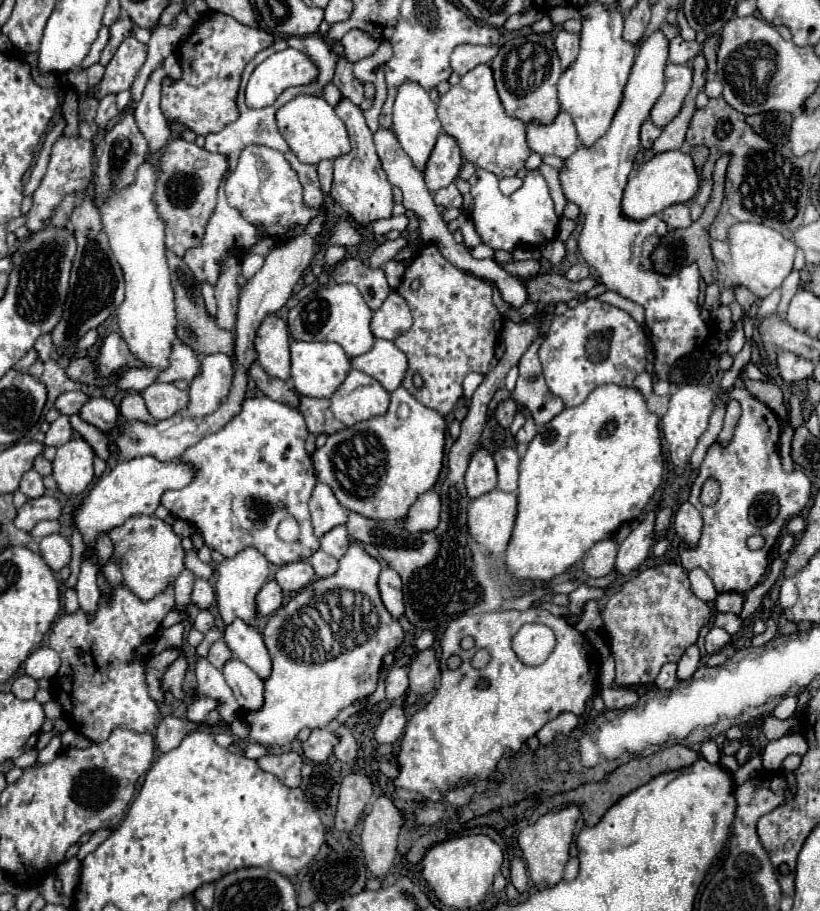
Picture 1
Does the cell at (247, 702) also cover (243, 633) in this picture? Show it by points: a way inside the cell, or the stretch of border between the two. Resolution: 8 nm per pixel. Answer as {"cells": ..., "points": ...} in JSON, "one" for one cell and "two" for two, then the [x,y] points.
{"cells":"two","points":[[233,657],[240,660],[240,662],[244,662],[244,664],[247,664],[264,681]]}

